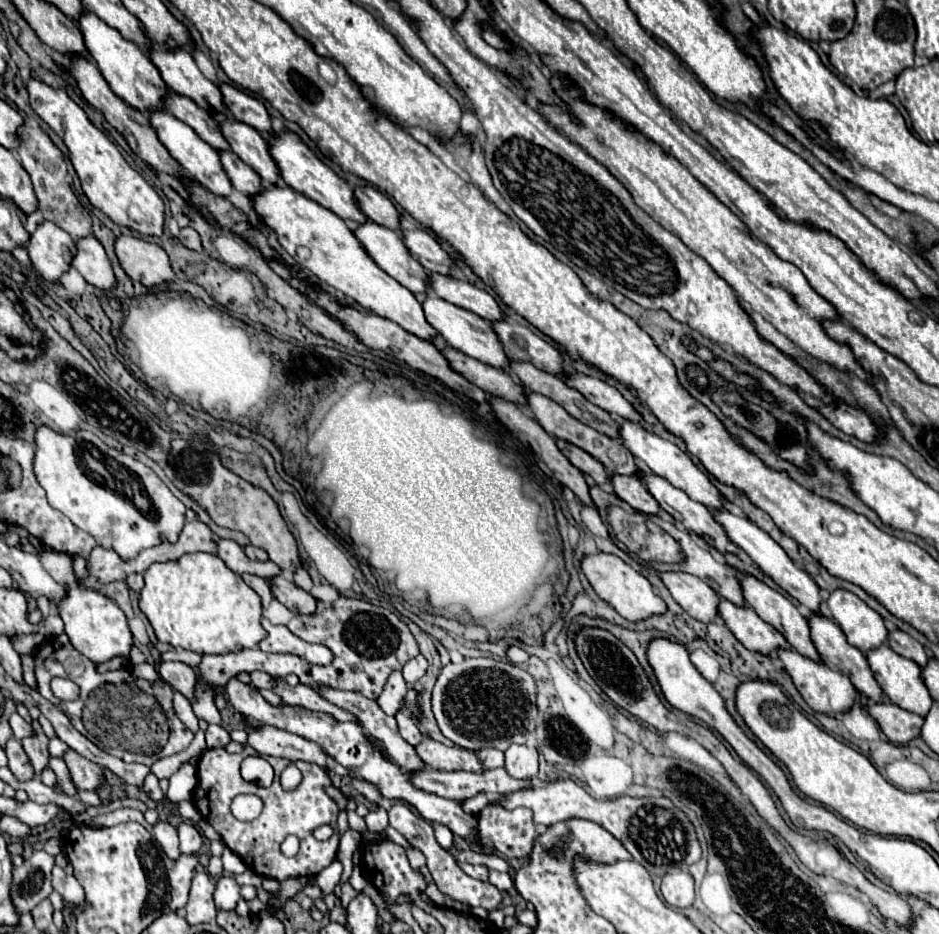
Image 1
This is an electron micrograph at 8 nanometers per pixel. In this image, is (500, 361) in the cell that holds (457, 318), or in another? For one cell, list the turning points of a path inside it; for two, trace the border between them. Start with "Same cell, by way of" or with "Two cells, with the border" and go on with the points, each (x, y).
Same cell, by way of (476, 344)

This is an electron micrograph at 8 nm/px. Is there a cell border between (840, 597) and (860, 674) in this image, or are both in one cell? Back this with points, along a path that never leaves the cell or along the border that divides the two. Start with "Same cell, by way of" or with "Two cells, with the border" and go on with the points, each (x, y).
Two cells, with the border (828, 614), (840, 626), (843, 634), (846, 635), (848, 643), (866, 654)

